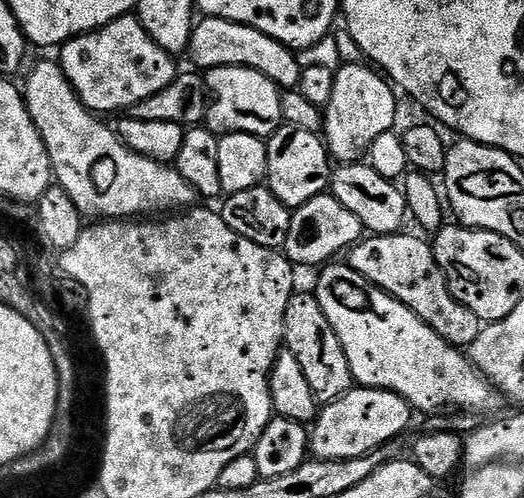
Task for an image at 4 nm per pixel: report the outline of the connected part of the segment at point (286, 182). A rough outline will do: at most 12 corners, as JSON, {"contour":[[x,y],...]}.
{"contour":[[283,123],[266,140],[265,187],[288,209],[323,195],[332,157]]}

